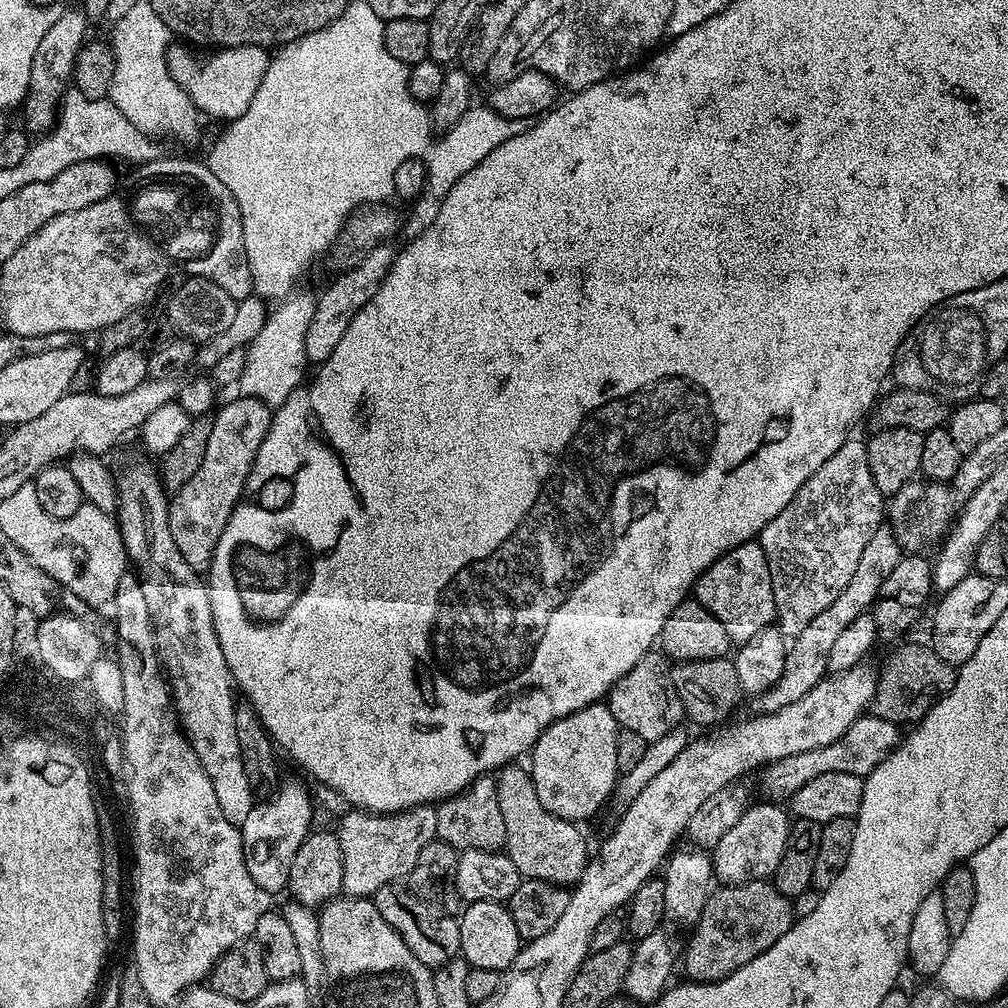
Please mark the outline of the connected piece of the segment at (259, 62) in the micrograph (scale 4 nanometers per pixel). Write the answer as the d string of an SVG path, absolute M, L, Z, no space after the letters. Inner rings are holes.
M172 42L168 45L166 66L174 82L178 82L178 86L182 86L186 94L190 94L197 112L205 117L213 116L216 120L231 122L246 114L246 106L250 106L258 86L262 86L269 59L269 49L249 44L233 48L197 50L184 42Z

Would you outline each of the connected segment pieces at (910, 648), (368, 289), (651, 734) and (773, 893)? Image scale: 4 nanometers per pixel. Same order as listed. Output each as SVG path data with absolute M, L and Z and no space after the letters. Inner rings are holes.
M927 643L906 644L885 662L884 669L879 669L876 693L870 705L871 715L886 718L886 722L897 726L919 722L933 704L952 689L956 673L957 669L942 662L942 658L938 658L936 651Z
M381 242L369 247L368 252L353 268L348 268L324 293L316 296L314 318L310 318L310 330L306 330L306 358L313 365L319 366L334 354L334 346L342 342L342 334L346 334L346 326L354 322L354 314L374 298L374 294L382 286L386 274L390 274L392 263L396 261L397 249L391 248L391 243Z
M660 650L647 652L642 658L638 658L632 669L608 691L606 703L610 714L614 714L617 724L623 731L638 734L649 742L681 727L685 719L678 690L674 690L672 669L663 651Z
M750 880L746 884L730 884L709 892L699 920L691 929L688 949L682 952L682 968L689 981L712 984L734 974L746 962L754 962L758 954L770 950L782 934L792 929L792 901L768 880Z

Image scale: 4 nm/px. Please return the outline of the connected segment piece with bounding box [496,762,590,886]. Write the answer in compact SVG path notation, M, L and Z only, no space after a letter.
M516 762L505 764L496 776L498 806L502 809L502 822L506 822L506 855L510 862L514 862L521 877L575 886L588 865L590 848L588 852L588 844L573 821L550 814L550 810L538 802L538 790L534 790L532 773L527 767L520 766Z

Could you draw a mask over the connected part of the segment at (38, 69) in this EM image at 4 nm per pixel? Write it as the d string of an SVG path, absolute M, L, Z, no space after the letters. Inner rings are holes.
M61 11L58 22L54 22L54 26L50 26L50 30L46 30L46 35L42 38L42 42L34 54L34 66L30 66L28 96L22 103L25 124L23 127L29 133L47 133L57 123L58 109L72 78L72 67L89 35L89 33L87 34L88 24L90 24L89 17L85 16L83 11L75 11Z

